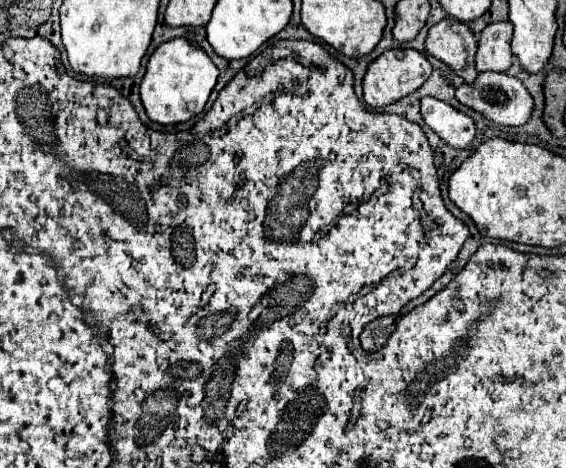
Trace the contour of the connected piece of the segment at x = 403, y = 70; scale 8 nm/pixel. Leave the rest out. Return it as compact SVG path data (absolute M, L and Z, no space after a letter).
M390 49L390 51L384 51L378 59L374 59L368 65L368 71L366 71L364 83L362 83L364 101L372 109L380 109L380 107L386 107L390 103L396 103L398 99L402 99L408 93L422 87L422 83L430 77L430 73L432 73L432 67L430 67L428 59L416 49Z

